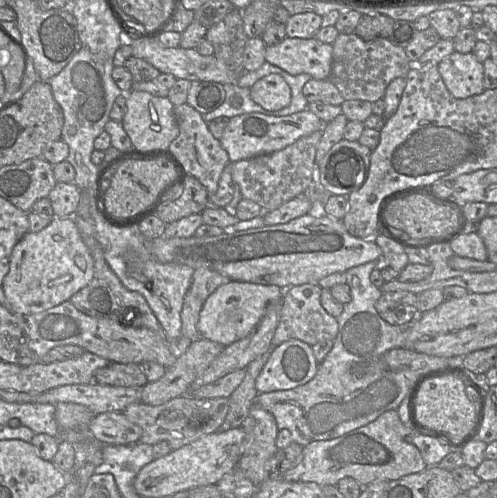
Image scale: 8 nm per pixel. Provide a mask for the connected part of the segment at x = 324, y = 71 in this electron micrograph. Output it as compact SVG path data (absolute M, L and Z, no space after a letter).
M286 37L282 42L266 46L265 61L290 75L307 74L312 79L329 79L333 47L315 38Z

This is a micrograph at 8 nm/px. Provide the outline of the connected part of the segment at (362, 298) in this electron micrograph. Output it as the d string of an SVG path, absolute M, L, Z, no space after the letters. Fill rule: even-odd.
M383 257L345 271L346 284L350 287L351 301L344 305L342 313L337 318L338 334L327 356L318 364L315 376L306 384L296 388L258 393L255 398L256 404L274 416L279 430L290 431L294 443L305 446L314 441L331 440L343 436L371 423L386 411L397 410L408 395L416 372L390 370L381 361L385 352L394 348L404 348L406 330L410 323L390 325L379 316L375 309L375 303L382 295L382 291L370 282L370 274L380 261L383 261ZM357 365L368 366L366 373L363 375L354 374L353 367Z

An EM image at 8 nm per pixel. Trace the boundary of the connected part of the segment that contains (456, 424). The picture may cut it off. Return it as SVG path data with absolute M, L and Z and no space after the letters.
M454 375L426 380L419 389L415 401L416 419L425 427L448 434L454 439L466 436L478 419L478 408L466 390L465 382Z

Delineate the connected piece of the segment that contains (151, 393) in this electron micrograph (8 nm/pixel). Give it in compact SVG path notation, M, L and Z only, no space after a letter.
M204 338L191 341L188 349L167 368L161 378L141 387L140 402L159 405L185 395L224 348Z

